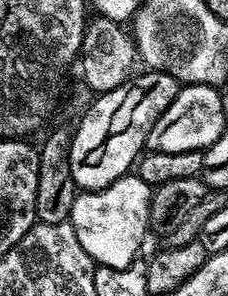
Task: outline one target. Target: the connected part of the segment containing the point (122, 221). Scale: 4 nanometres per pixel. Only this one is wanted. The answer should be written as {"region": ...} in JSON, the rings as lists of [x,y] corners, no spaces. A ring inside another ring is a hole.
{"region":[[[131,172],[125,178],[118,178],[103,190],[87,190],[86,193],[86,246],[84,252],[99,266],[108,268],[128,268],[139,257],[138,249],[142,246],[150,230],[150,196],[152,188]]]}

